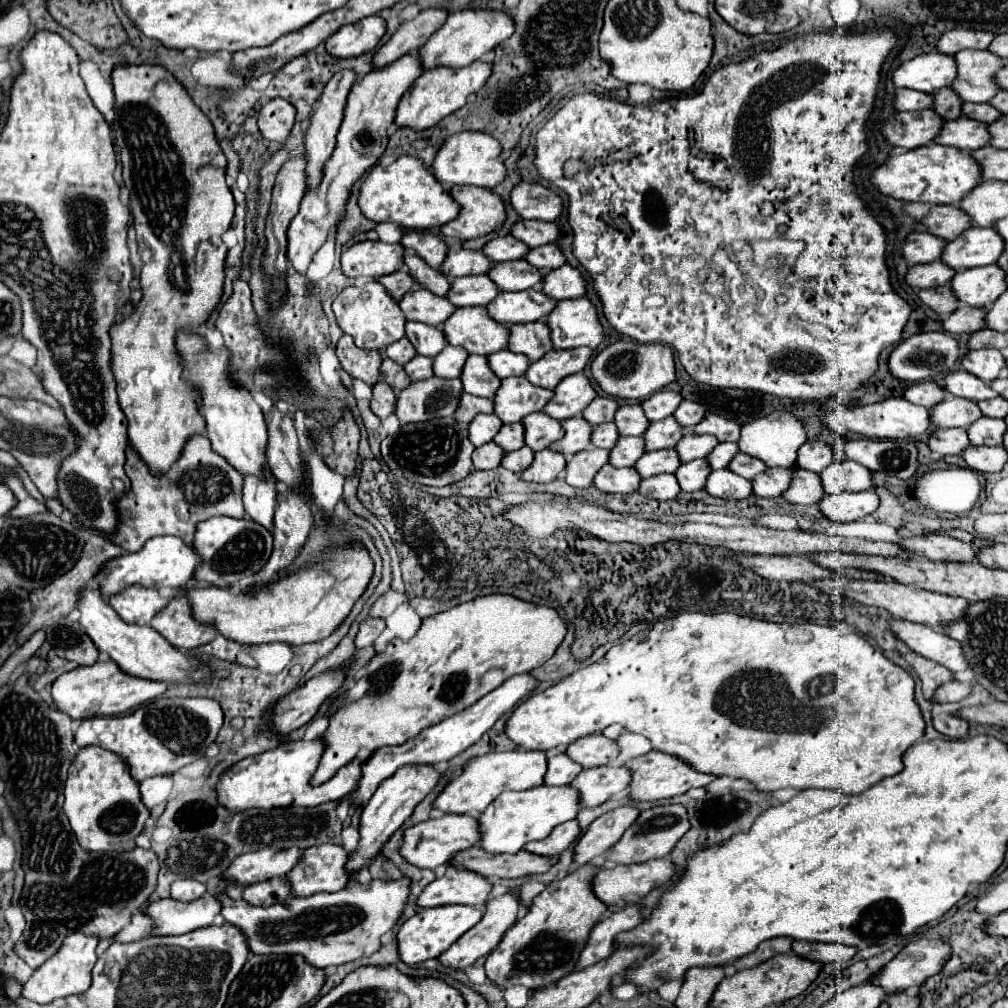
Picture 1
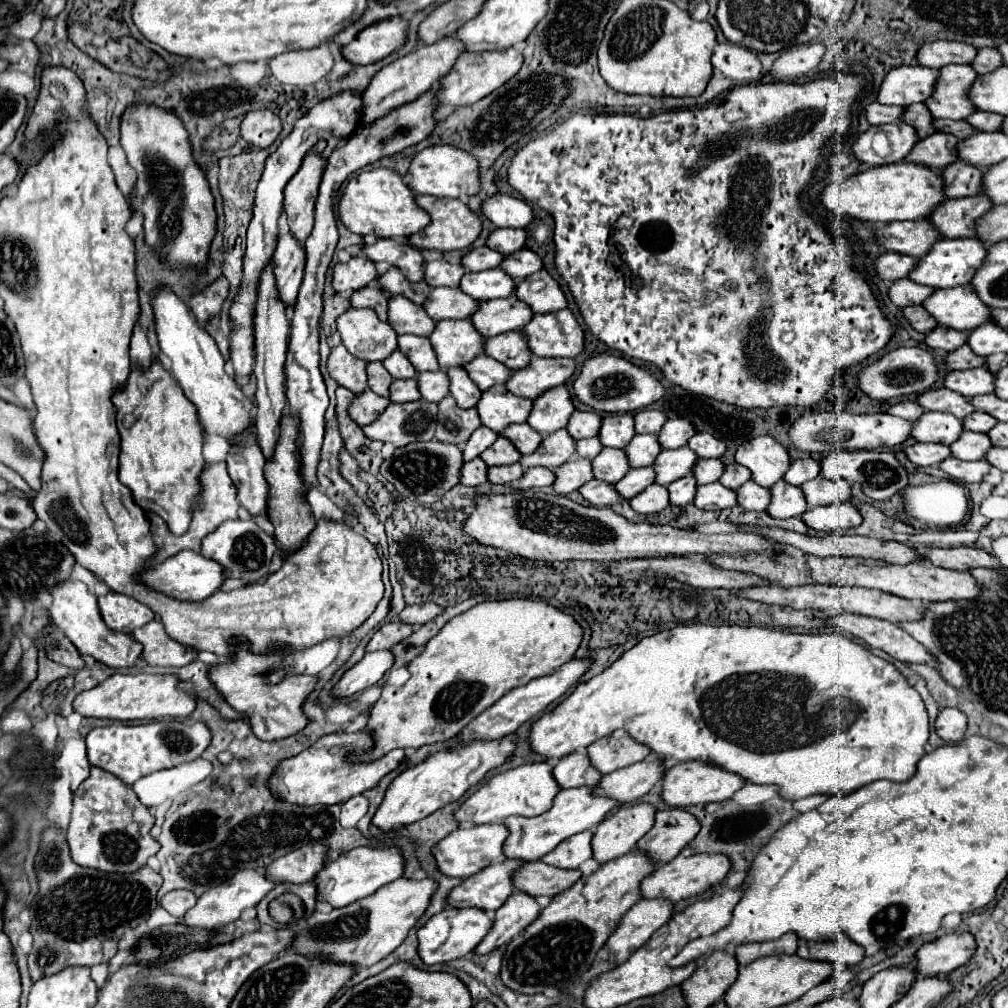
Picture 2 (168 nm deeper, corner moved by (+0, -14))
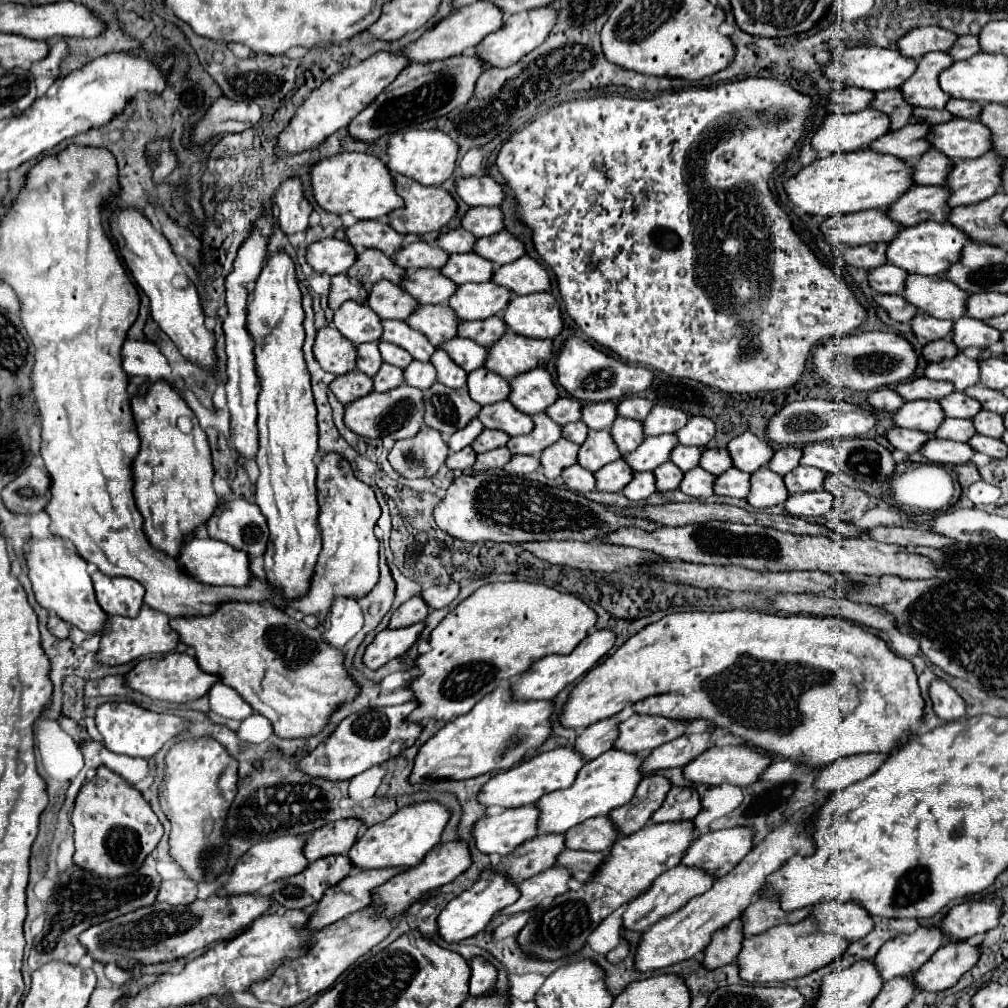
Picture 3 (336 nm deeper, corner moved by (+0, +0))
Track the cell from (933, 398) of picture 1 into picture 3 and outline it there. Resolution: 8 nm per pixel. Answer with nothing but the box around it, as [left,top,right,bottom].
[867,388,905,412]

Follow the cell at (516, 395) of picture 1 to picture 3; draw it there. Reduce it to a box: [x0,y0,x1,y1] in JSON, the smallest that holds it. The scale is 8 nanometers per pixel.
[467,368,511,406]

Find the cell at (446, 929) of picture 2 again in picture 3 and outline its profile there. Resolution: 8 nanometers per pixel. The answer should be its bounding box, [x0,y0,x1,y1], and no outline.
[437,876,519,942]

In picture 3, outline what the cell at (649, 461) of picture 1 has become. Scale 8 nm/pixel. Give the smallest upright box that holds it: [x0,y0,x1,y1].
[595,460,633,492]

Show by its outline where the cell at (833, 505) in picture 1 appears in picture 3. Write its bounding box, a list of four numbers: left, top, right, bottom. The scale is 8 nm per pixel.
[785,490,835,516]

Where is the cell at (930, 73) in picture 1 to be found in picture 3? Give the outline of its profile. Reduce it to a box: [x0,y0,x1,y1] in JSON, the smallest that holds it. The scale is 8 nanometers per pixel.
[825,46,917,92]

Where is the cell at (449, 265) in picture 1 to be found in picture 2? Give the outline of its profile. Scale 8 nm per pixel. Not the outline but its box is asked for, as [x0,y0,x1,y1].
[425,260,465,288]

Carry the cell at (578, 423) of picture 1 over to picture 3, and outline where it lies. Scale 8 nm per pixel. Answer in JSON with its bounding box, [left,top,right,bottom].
[507,414,563,454]

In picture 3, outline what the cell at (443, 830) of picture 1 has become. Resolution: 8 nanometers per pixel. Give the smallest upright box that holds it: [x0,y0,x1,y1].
[473,806,537,854]

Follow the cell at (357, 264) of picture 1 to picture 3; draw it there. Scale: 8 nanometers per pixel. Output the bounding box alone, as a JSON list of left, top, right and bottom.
[307,238,357,276]

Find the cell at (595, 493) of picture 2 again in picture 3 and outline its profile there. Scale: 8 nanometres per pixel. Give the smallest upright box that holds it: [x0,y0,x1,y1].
[563,464,595,494]

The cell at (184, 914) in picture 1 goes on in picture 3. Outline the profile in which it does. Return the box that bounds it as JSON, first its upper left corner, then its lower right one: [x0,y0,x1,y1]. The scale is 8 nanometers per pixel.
[221,834,309,896]

